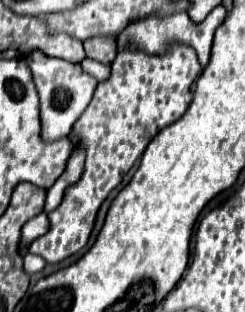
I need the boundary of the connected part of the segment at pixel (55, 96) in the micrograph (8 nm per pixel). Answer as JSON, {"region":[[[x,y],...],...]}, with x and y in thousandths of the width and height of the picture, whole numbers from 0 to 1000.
{"region":[[[167,160],[118,167],[102,179],[102,199],[118,205],[135,256],[151,263],[151,295],[167,327],[167,449],[224,455],[241,442],[265,442],[298,391],[339,365],[347,340],[363,333],[363,314],[380,314],[380,276],[396,269],[396,256],[347,237],[322,205],[290,205],[249,186],[208,186]]]}

